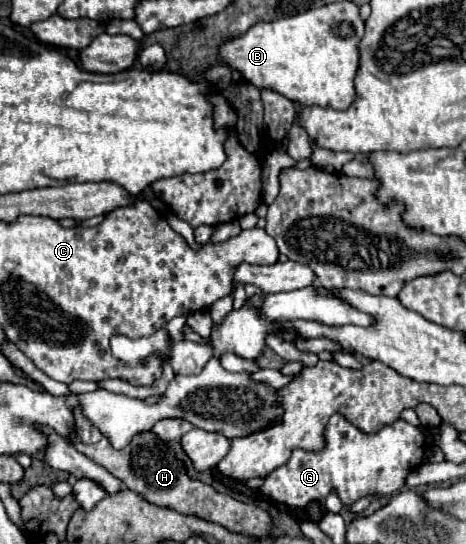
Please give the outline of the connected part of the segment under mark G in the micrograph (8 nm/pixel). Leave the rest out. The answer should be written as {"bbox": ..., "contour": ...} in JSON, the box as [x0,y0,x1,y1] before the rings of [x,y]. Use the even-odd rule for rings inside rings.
{"bbox":[261,415,425,507],"contour":[[[333,415],[327,423],[327,429],[325,429],[325,437],[327,437],[327,447],[313,453],[313,451],[305,451],[305,449],[295,449],[291,459],[275,469],[271,475],[265,477],[265,483],[261,487],[261,491],[279,501],[279,503],[287,503],[289,507],[305,507],[309,501],[319,501],[319,499],[325,499],[331,491],[335,491],[339,495],[339,499],[343,501],[343,505],[351,505],[355,503],[359,497],[367,495],[367,493],[373,493],[373,495],[391,495],[395,491],[399,491],[405,483],[405,477],[417,469],[421,465],[421,457],[425,453],[425,435],[421,433],[421,429],[413,427],[411,423],[399,419],[387,427],[383,427],[379,433],[375,435],[365,435],[361,433],[355,425],[351,425],[349,421],[345,421],[345,417],[341,415]]]}

